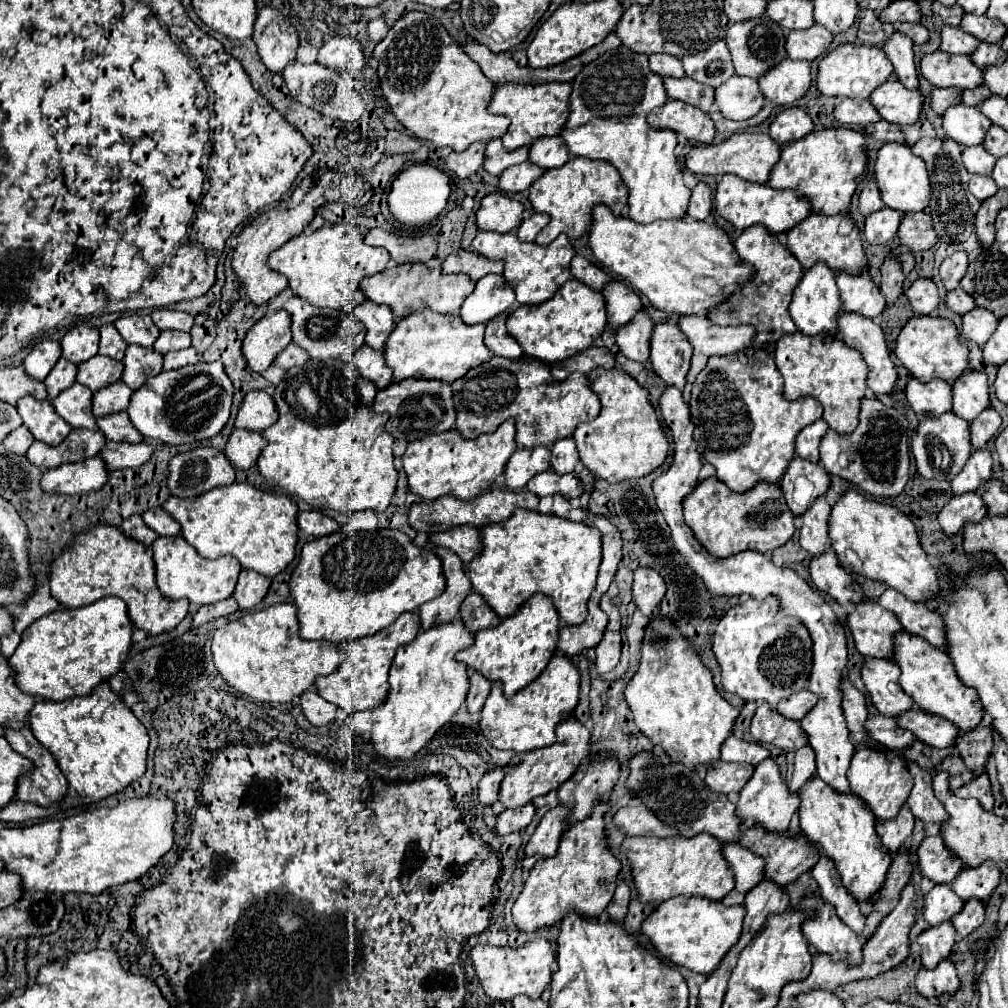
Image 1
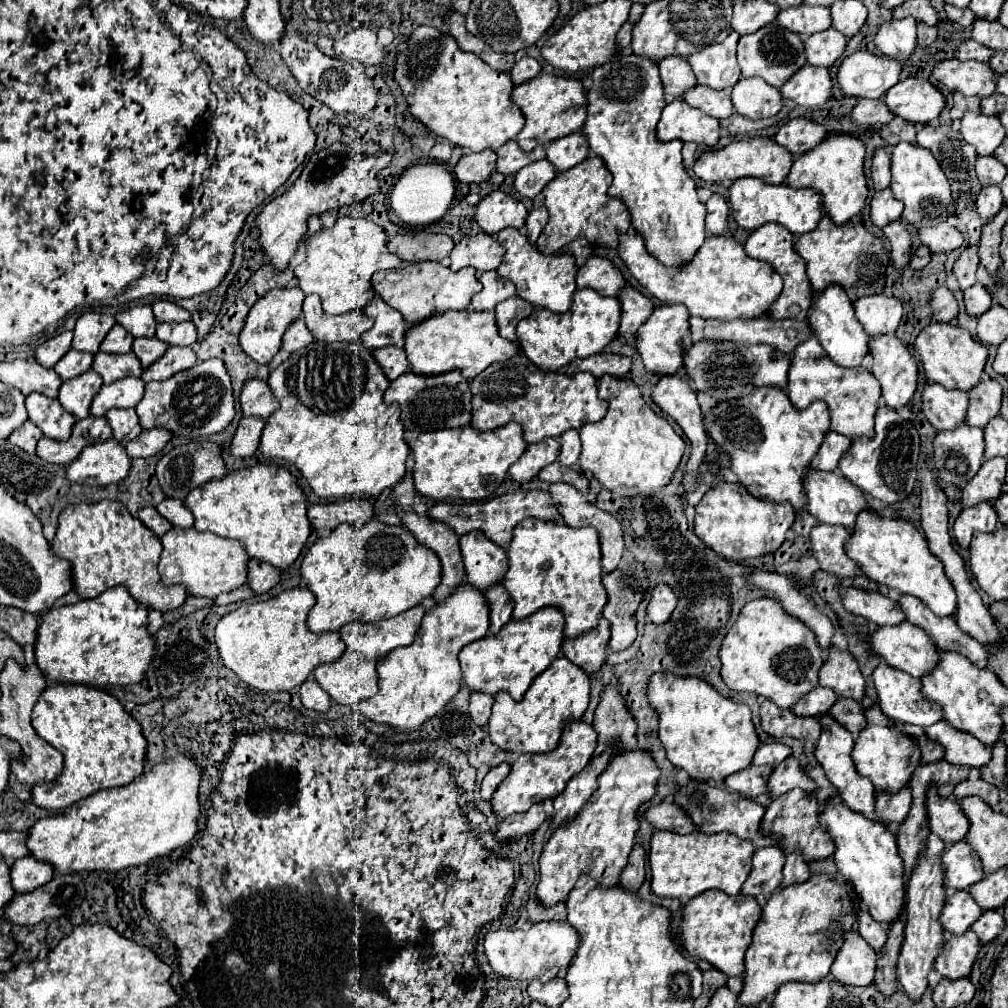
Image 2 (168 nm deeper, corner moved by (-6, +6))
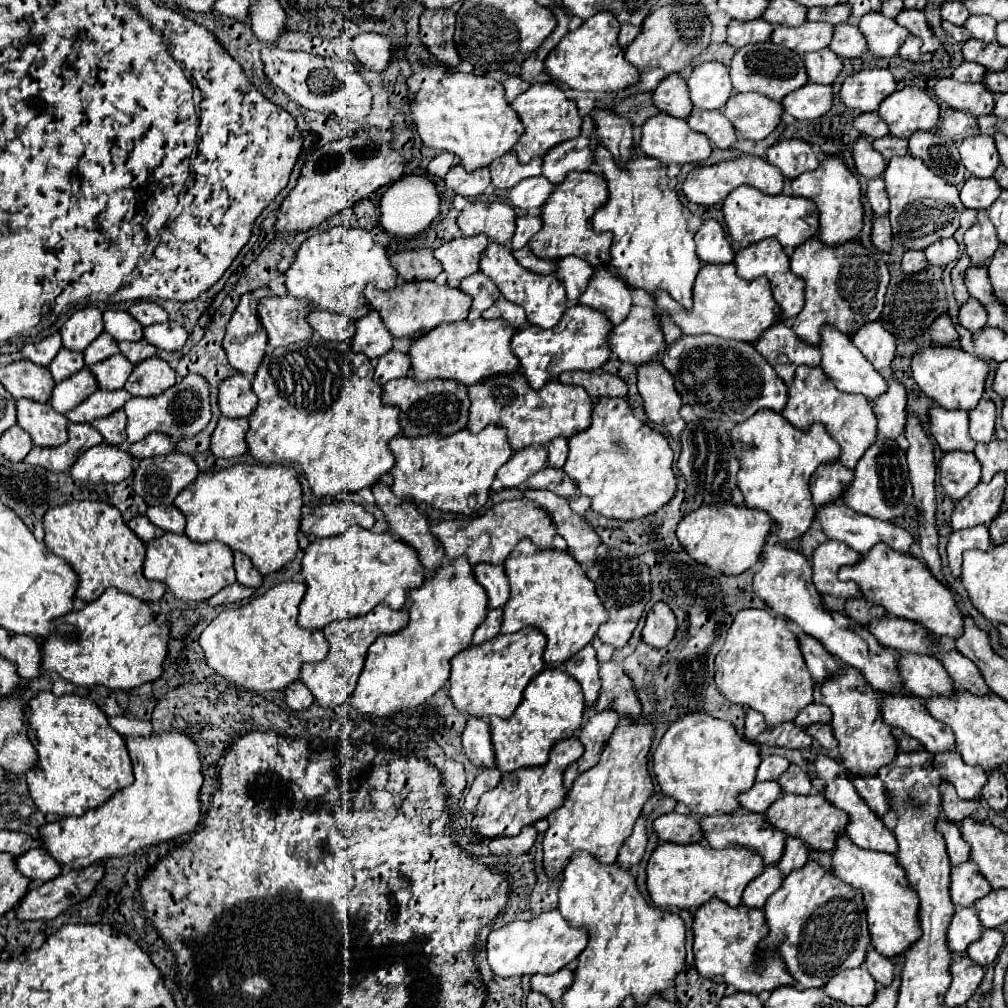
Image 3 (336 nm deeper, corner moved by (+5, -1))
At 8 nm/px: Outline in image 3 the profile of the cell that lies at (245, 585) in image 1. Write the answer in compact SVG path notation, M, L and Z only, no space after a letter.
M234 553L234 569L236 569L236 579L240 585L258 587L262 583L262 575L256 571L256 567L246 555Z

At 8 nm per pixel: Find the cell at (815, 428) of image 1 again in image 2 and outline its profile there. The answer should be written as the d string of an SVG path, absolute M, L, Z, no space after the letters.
M827 432L825 442L821 444L819 452L815 454L815 458L811 462L811 468L813 470L823 470L823 472L837 470L839 460L849 450L849 446L851 446L851 438L835 434L835 432Z

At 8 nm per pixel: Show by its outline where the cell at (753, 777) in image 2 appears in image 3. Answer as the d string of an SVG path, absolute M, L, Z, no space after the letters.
M768 781L768 783L754 783L748 791L742 791L738 795L738 803L744 811L752 811L752 813L764 813L778 797L782 795L780 787L776 781Z

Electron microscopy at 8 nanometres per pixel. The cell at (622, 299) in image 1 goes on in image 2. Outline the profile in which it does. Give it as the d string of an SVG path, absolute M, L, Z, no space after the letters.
M593 254L577 272L577 288L583 288L583 284L601 296L615 296L625 286L625 278L607 258Z

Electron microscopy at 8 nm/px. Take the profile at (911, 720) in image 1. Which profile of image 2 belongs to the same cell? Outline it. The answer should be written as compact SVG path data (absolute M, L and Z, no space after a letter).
M933 724L925 728L927 736L939 742L945 748L945 760L955 766L969 766L969 768L983 768L991 760L991 750L983 748L975 736L967 736L967 732L959 732L945 724Z

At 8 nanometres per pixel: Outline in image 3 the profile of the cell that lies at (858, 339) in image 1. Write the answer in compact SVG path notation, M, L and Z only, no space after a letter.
M894 373L886 379L886 383L886 395L872 401L872 407L878 419L878 433L896 439L906 425L906 387L894 377Z

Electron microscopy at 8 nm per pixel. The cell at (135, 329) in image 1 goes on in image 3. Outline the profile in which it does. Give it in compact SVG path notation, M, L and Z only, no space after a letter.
M108 309L104 311L104 327L116 341L140 341L142 325L128 315L128 311Z

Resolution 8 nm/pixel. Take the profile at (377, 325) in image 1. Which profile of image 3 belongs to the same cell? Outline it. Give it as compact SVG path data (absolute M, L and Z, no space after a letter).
M370 309L368 315L356 321L356 335L352 339L352 347L356 353L368 355L368 359L376 359L392 349L392 335L384 327L380 315Z

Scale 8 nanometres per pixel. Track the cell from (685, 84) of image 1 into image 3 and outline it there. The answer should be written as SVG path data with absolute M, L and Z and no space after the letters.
M694 109L692 115L688 115L686 123L694 131L704 133L716 147L722 147L722 149L732 147L734 141L738 139L732 123L724 117L722 111L700 111L700 109Z

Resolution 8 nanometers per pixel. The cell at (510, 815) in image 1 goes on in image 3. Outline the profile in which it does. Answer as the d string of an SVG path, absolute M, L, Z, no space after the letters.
M528 825L528 827L524 827L524 831L520 831L520 835L492 839L488 847L490 847L492 855L514 857L514 855L520 855L520 853L528 853L530 847L534 845L536 835L538 835L538 831L532 825Z

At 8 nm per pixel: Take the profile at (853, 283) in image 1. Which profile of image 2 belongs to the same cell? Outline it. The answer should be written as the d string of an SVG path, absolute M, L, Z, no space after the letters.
M885 294L865 296L863 300L857 300L853 306L857 320L871 338L895 334L903 316L901 302L893 296L887 298Z

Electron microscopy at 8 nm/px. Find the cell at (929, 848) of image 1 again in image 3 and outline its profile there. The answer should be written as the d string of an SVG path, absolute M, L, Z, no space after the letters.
M972 861L952 865L950 879L950 897L956 907L968 907L990 891L988 881L984 875L980 875L978 867Z

